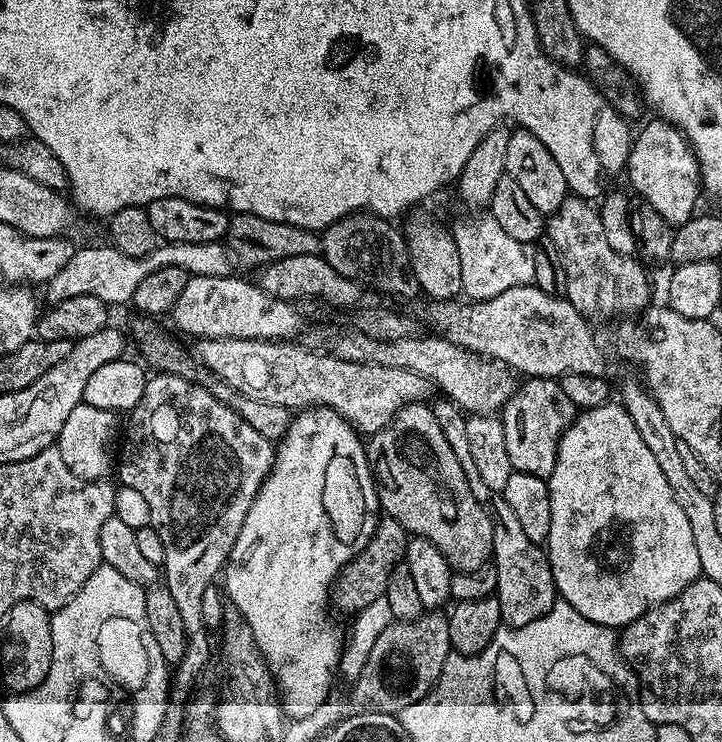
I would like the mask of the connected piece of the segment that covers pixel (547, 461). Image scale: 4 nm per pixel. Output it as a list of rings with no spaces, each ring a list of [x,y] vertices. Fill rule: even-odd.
[[[546,376],[525,379],[502,409],[506,450],[510,453],[510,466],[513,472],[534,474],[547,480],[558,458],[562,434],[572,425],[577,415],[578,409],[574,402],[570,402],[570,398],[566,398],[559,379]]]

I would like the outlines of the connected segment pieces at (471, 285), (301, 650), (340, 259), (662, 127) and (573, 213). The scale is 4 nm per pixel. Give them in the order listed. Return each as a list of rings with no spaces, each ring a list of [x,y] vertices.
[[[490,214],[476,216],[473,220],[460,220],[454,227],[458,262],[462,262],[463,295],[469,301],[489,300],[510,286],[532,283],[534,278],[534,251],[529,245],[518,242],[498,226]]]
[[[306,408],[297,411],[291,417],[291,424],[284,436],[275,445],[272,469],[269,470],[268,477],[262,482],[262,486],[246,514],[246,522],[242,522],[242,530],[238,530],[238,538],[230,550],[228,562],[225,564],[222,573],[222,584],[224,580],[225,592],[223,595],[226,597],[227,603],[231,607],[237,608],[244,621],[250,626],[250,630],[254,634],[254,642],[263,654],[264,661],[268,664],[268,669],[272,672],[276,681],[281,705],[289,717],[312,716],[314,710],[318,710],[329,699],[328,691],[332,688],[332,679],[338,676],[340,653],[344,651],[346,643],[342,632],[340,636],[339,630],[328,621],[328,603],[332,586],[335,584],[340,571],[363,550],[366,542],[370,542],[376,525],[380,523],[381,519],[380,499],[376,493],[376,482],[372,474],[372,467],[368,465],[366,444],[361,433],[357,432],[338,413],[329,408]]]
[[[353,212],[351,216],[334,222],[323,229],[320,236],[320,252],[324,260],[346,278],[361,285],[397,296],[400,300],[412,300],[421,295],[420,284],[416,280],[414,262],[408,253],[405,233],[395,228],[391,219],[374,216],[370,212]]]
[[[652,118],[640,133],[635,133],[632,148],[628,151],[627,176],[633,190],[640,195],[637,197],[654,206],[668,224],[679,226],[697,215],[696,203],[702,197],[700,164],[688,139],[667,120]]]
[[[569,198],[546,220],[546,236],[558,250],[564,271],[563,295],[584,316],[608,320],[611,316],[628,318],[631,312],[643,313],[649,307],[649,273],[633,257],[618,254],[602,234],[599,211],[583,198]]]

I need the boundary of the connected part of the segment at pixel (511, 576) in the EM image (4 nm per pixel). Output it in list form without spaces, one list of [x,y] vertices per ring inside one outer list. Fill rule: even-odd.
[[[440,398],[437,404],[431,405],[431,410],[434,418],[438,418],[438,426],[442,426],[442,434],[446,434],[446,442],[450,442],[450,450],[454,450],[462,470],[466,472],[466,482],[470,482],[474,498],[478,498],[478,502],[487,507],[488,515],[492,518],[492,554],[494,565],[496,564],[494,595],[500,607],[501,621],[510,628],[526,626],[546,615],[556,605],[558,599],[547,551],[541,545],[530,542],[530,538],[526,538],[514,510],[506,506],[504,499],[494,498],[494,494],[482,482],[482,478],[478,478],[472,471],[474,458],[470,458],[470,438],[466,438],[468,416],[459,405],[448,398]]]

